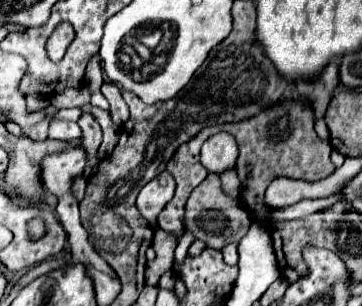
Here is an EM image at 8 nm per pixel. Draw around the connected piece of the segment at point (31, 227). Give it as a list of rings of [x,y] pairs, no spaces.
[[[34,218],[28,223],[28,232],[33,240],[41,238],[45,232],[45,223],[41,218]]]

